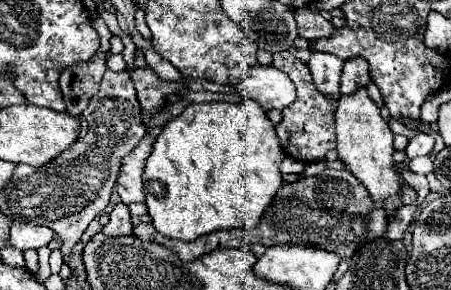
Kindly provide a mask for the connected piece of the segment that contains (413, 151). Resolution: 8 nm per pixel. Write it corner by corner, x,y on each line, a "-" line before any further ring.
419,133
417,137
413,137
405,149
405,155
409,159
417,157
417,155
431,155
433,153
433,147
435,147
435,139
433,135
427,135
427,133

